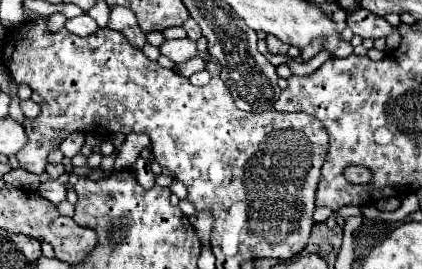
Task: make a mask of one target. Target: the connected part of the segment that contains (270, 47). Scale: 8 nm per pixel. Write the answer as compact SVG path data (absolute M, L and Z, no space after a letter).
M267 35L265 41L267 41L267 51L273 53L273 55L275 55L275 53L285 55L285 53L289 51L289 45L287 45L287 43L281 43L281 41L279 41L277 37L273 37L273 35Z

